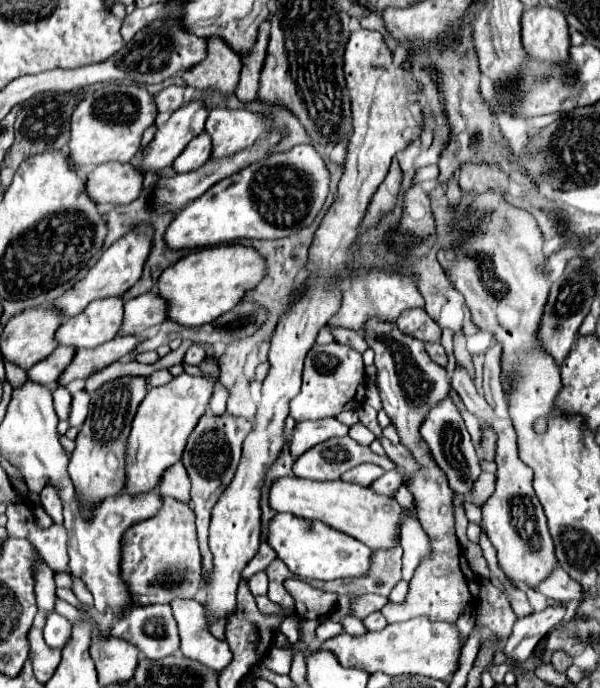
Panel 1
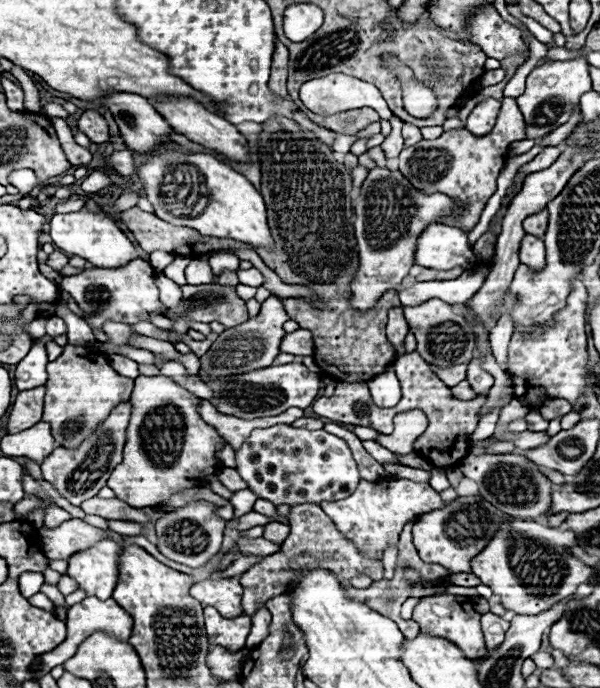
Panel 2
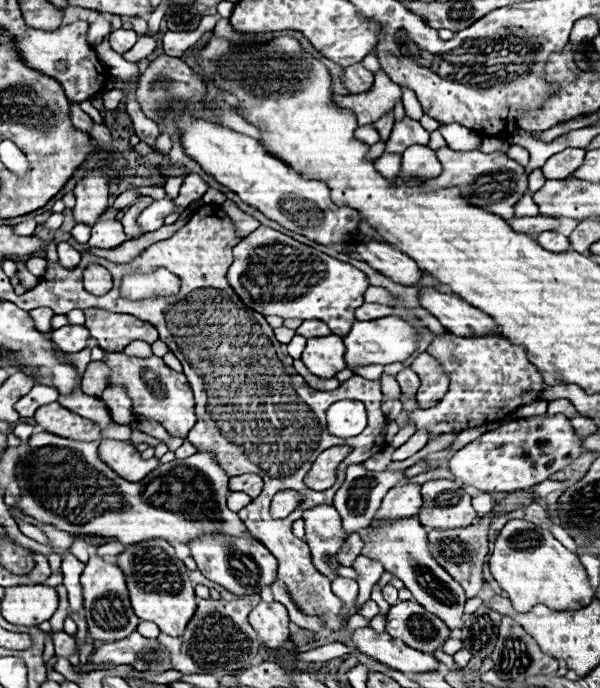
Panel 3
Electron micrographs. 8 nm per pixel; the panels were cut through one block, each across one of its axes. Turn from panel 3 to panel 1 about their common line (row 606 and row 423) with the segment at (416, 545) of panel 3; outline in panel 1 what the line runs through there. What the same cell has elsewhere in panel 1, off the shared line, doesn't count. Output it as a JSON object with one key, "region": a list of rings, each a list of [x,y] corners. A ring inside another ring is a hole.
{"region":[[[446,398],[442,404],[438,404],[438,408],[434,408],[434,412],[430,412],[430,416],[426,416],[426,424],[422,424],[422,438],[430,444],[436,464],[448,476],[450,488],[462,496],[468,496],[472,492],[472,484],[482,474],[482,468],[480,468],[480,458],[476,454],[476,448],[464,426],[464,420],[456,410],[456,406],[450,402],[450,398]]]}

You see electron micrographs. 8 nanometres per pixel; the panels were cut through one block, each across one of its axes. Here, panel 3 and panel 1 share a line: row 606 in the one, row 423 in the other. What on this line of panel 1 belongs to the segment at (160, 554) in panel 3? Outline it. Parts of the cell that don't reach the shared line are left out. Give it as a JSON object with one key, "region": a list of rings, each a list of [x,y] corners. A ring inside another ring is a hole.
{"region":[[[202,370],[198,376],[180,374],[172,378],[168,384],[152,388],[142,400],[136,418],[132,422],[132,432],[128,438],[128,464],[126,464],[126,492],[140,494],[150,492],[158,486],[158,476],[182,458],[182,450],[186,446],[186,438],[198,424],[200,416],[208,408],[208,400],[214,392],[218,378]]]}

